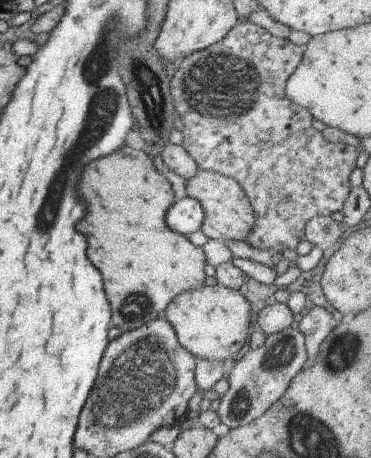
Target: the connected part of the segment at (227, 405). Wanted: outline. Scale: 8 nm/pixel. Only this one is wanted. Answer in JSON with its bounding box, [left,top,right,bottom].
[216,327,306,429]

